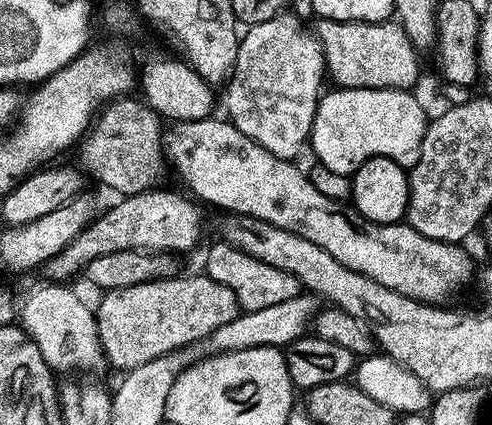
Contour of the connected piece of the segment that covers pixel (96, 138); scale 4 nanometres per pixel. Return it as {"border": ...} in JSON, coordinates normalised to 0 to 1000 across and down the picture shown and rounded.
{"border":[[[258,224],[226,238],[197,268],[195,282],[185,292],[179,311],[163,334],[167,348],[165,395],[207,435],[234,445],[240,459],[291,454],[295,445],[315,442],[329,416],[333,391],[333,285],[315,256],[305,254],[295,235],[278,226]]]}

